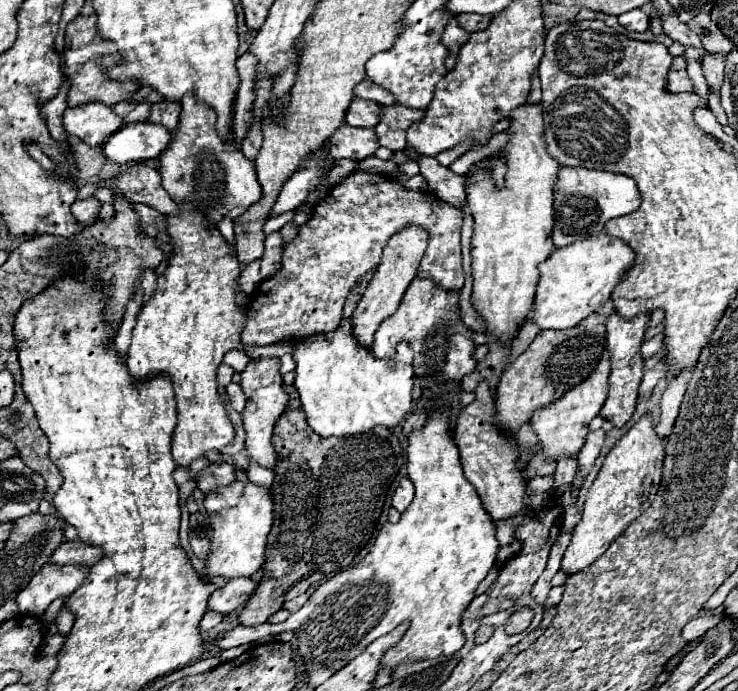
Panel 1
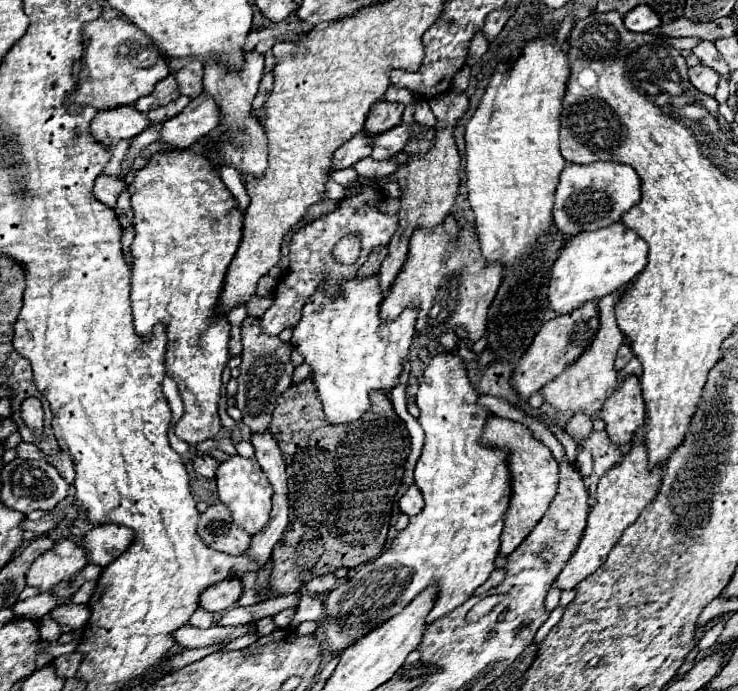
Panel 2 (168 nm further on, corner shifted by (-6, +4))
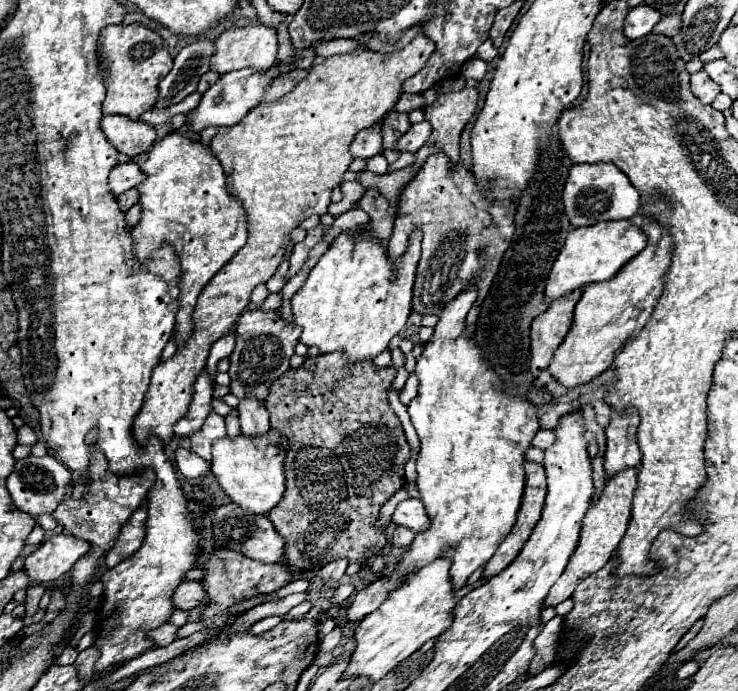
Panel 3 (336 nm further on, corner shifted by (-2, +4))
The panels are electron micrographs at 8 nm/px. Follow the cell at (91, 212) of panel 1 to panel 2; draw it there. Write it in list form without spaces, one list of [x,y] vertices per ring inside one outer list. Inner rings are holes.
[[[98,176],[94,182],[94,198],[102,204],[114,208],[120,192],[126,188],[126,184],[116,176]]]

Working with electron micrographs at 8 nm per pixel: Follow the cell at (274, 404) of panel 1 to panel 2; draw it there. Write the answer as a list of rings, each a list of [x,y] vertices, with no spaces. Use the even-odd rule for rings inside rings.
[[[250,316],[242,322],[242,346],[244,350],[242,350],[242,364],[238,376],[236,406],[242,410],[242,422],[252,432],[264,432],[270,426],[276,400],[292,384],[292,372],[294,372],[294,366],[290,362],[292,346],[284,344],[278,336],[266,336],[258,328],[258,318],[250,318]]]

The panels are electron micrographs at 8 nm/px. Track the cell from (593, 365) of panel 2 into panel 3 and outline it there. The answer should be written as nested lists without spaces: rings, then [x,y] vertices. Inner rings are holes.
[[[642,216],[642,230],[648,236],[646,248],[634,256],[634,260],[630,260],[614,280],[608,280],[606,284],[590,284],[576,304],[570,332],[556,348],[548,368],[550,374],[566,388],[584,384],[606,372],[612,366],[614,356],[622,350],[622,344],[630,342],[630,336],[636,336],[646,326],[646,320],[664,290],[664,278],[674,250],[672,236],[654,220],[654,216]]]

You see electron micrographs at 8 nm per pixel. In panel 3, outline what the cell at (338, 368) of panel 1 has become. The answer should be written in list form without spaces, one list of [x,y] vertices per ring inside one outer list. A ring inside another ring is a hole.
[[[368,226],[342,232],[324,256],[310,270],[302,288],[292,296],[294,322],[302,328],[300,342],[318,346],[320,352],[344,352],[350,364],[360,358],[372,360],[388,348],[392,336],[404,328],[410,302],[414,274],[420,260],[422,232],[416,228],[408,238],[406,252],[390,260],[378,238],[370,236]]]

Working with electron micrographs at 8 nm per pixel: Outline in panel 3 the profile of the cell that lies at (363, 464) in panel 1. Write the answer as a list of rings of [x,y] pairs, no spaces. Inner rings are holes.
[[[332,352],[332,354],[326,354],[326,356],[320,354],[316,358],[306,358],[306,362],[300,368],[288,370],[282,376],[278,376],[278,380],[272,382],[264,404],[270,412],[270,426],[290,438],[290,450],[286,454],[286,480],[288,480],[288,486],[286,486],[282,502],[268,512],[268,518],[272,520],[278,534],[282,534],[282,538],[288,540],[286,558],[288,558],[288,564],[292,568],[312,570],[316,566],[324,566],[332,560],[338,560],[342,556],[348,558],[350,562],[360,562],[362,564],[368,554],[374,556],[386,546],[386,532],[378,532],[374,528],[374,522],[380,514],[380,508],[404,486],[404,464],[410,458],[410,448],[408,448],[402,424],[400,424],[398,416],[394,414],[394,410],[390,408],[390,402],[388,402],[388,390],[390,390],[390,384],[392,384],[394,378],[396,378],[396,366],[394,364],[390,364],[386,368],[378,368],[372,360],[362,360],[362,364],[354,364],[354,368],[350,372],[346,372],[346,356],[342,356],[342,352]]]

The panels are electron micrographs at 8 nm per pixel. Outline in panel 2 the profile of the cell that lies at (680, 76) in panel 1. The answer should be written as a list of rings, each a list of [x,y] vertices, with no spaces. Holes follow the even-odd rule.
[[[706,66],[688,68],[688,76],[690,76],[690,82],[694,84],[694,88],[698,88],[700,92],[704,92],[708,96],[714,96],[716,94],[718,74],[712,68],[706,68]]]

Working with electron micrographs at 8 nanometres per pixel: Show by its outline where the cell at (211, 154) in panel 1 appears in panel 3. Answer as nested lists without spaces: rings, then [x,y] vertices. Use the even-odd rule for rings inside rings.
[[[260,20],[242,28],[230,28],[216,40],[216,52],[212,56],[212,70],[226,74],[244,66],[254,66],[258,72],[268,70],[278,52],[276,30]]]

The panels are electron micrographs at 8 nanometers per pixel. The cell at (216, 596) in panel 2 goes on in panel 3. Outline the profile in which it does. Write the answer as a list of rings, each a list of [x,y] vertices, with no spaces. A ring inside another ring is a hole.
[[[182,582],[172,594],[172,604],[180,610],[190,612],[190,610],[202,606],[204,598],[206,598],[206,592],[200,582]]]

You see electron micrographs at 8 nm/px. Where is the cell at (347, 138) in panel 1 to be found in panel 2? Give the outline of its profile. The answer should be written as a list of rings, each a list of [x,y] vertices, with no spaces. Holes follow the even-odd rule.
[[[394,126],[390,128],[390,132],[380,132],[378,136],[370,136],[370,148],[372,148],[372,158],[376,160],[384,160],[390,158],[394,154],[398,154],[404,144],[408,142],[410,132],[406,126]]]

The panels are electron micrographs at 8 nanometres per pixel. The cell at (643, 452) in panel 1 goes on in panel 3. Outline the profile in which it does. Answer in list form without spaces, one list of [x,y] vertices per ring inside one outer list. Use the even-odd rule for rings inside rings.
[[[628,468],[628,470],[618,472],[616,476],[612,476],[606,482],[606,486],[602,490],[602,496],[598,498],[598,502],[584,516],[580,542],[578,542],[578,548],[576,548],[574,556],[570,558],[564,574],[558,578],[554,588],[550,588],[548,596],[546,596],[546,604],[542,604],[542,606],[556,606],[556,604],[568,600],[572,596],[574,588],[584,578],[588,578],[590,574],[598,572],[610,560],[610,556],[614,554],[614,550],[616,550],[618,542],[622,540],[622,536],[624,536],[624,532],[628,528],[628,522],[630,522],[632,498],[634,498],[634,490],[636,490],[636,474],[638,474],[638,468]]]

